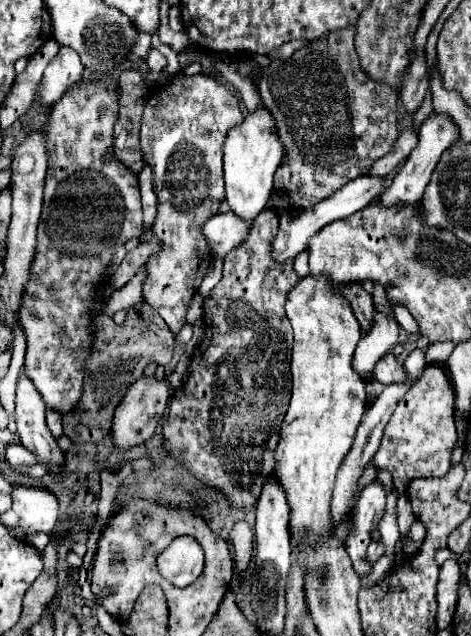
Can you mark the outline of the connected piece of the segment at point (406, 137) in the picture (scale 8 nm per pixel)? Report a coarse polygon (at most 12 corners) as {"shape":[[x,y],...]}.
{"shape":[[404,128],[394,148],[368,174],[392,174],[408,158],[416,132]]}

